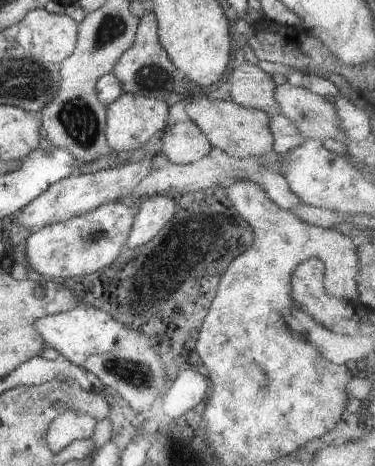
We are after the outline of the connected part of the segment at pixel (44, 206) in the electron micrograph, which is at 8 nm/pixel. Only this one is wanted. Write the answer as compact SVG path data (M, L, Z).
M145 157L145 161L139 161L139 163L122 164L108 170L97 170L86 175L66 177L48 187L37 199L18 212L17 223L25 229L37 230L48 224L69 221L73 217L85 215L107 202L130 196L133 189L139 186L141 181L155 168L156 162L152 157Z

